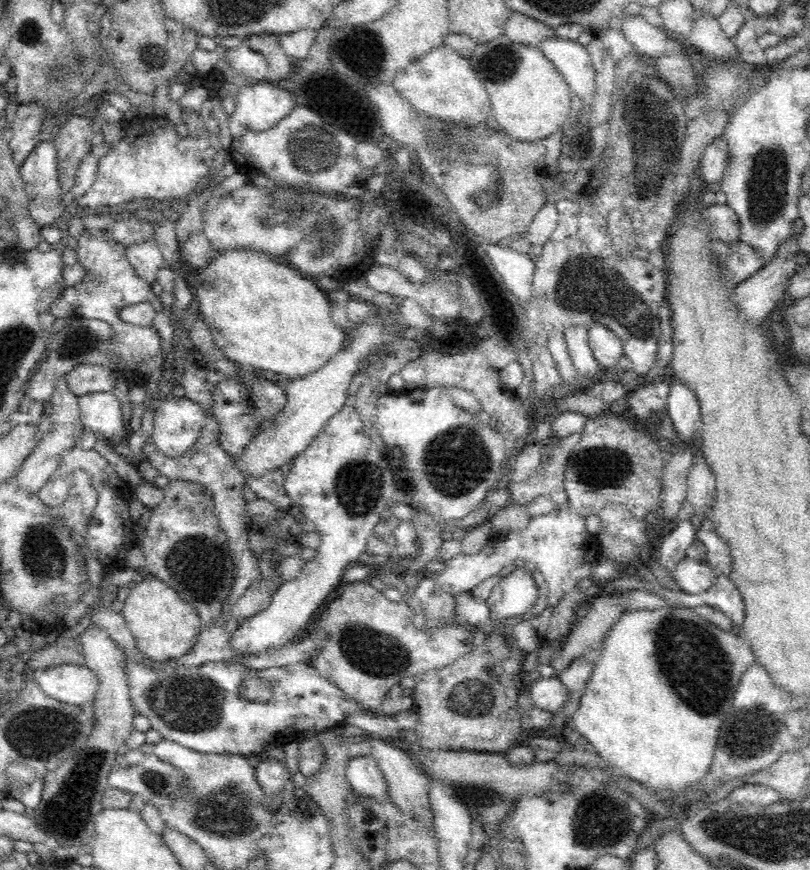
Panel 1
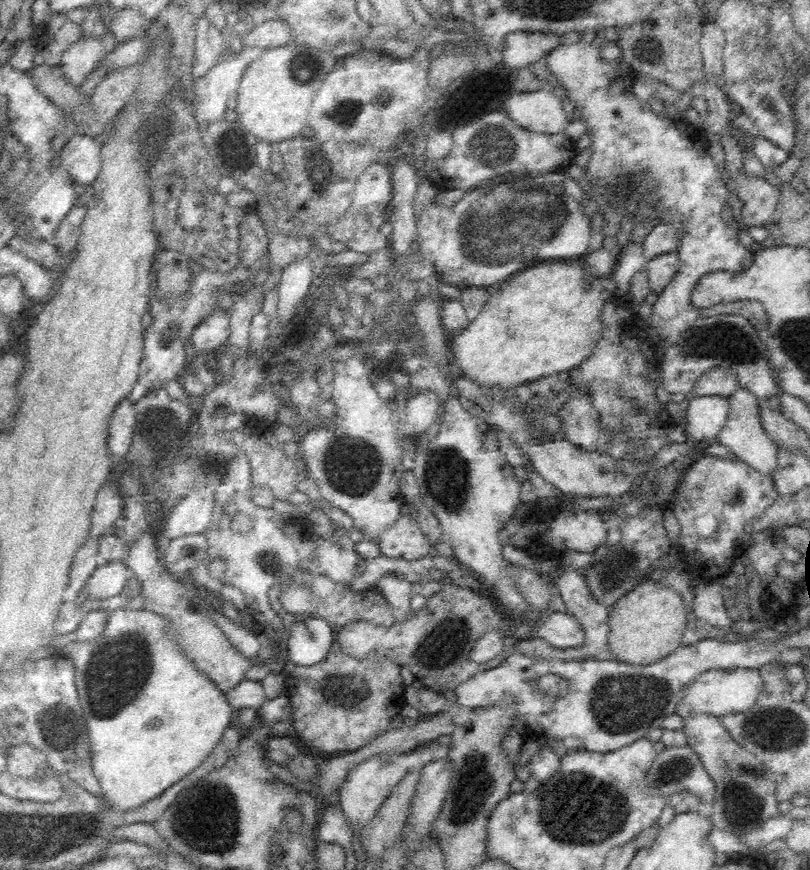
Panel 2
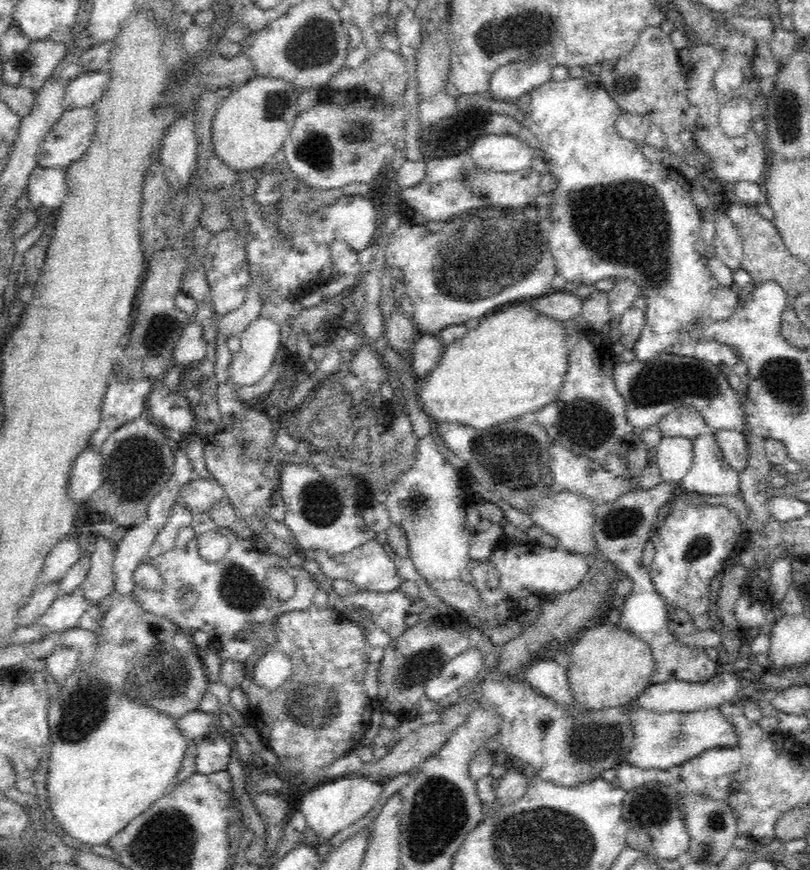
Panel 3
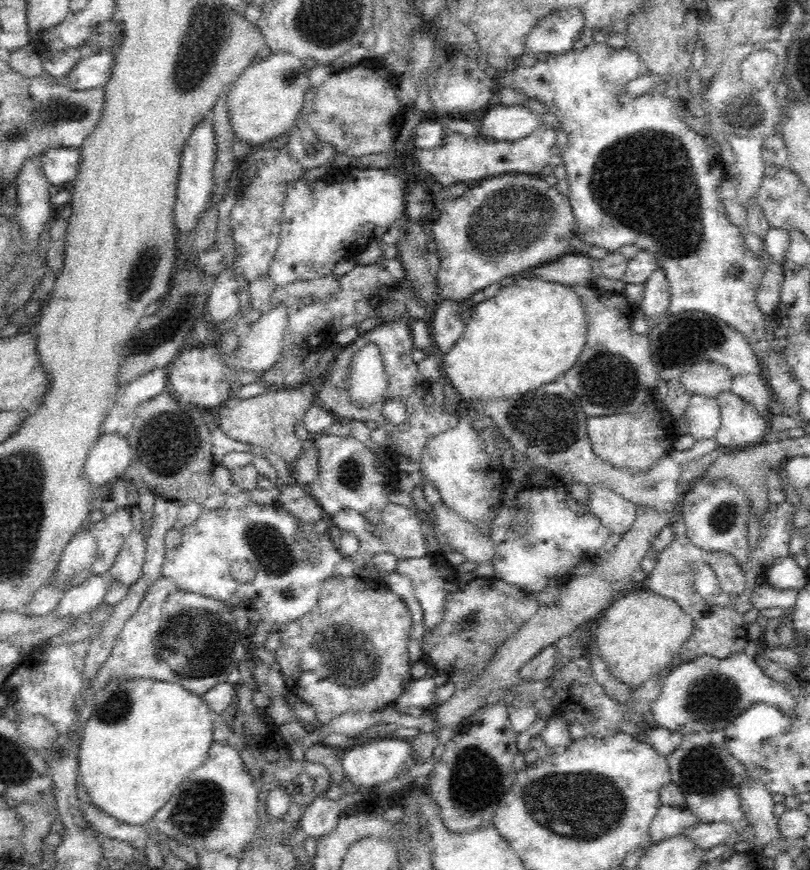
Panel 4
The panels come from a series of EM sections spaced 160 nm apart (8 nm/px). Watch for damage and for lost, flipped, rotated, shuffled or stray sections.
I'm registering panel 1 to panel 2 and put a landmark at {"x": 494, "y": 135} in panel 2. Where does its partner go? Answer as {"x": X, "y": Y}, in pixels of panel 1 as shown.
{"x": 315, "y": 135}

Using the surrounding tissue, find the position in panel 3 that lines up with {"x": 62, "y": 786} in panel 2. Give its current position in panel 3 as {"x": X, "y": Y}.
{"x": 24, "y": 811}

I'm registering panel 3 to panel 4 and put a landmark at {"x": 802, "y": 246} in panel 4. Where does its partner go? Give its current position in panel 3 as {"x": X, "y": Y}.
{"x": 777, "y": 289}

